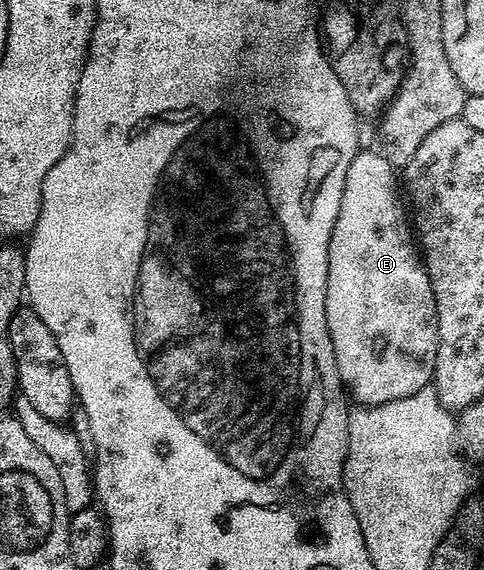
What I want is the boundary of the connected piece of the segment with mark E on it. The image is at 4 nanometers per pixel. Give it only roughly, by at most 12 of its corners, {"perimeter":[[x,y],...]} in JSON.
{"perimeter":[[357,151],[326,326],[357,405],[433,383],[434,290],[397,169]]}

